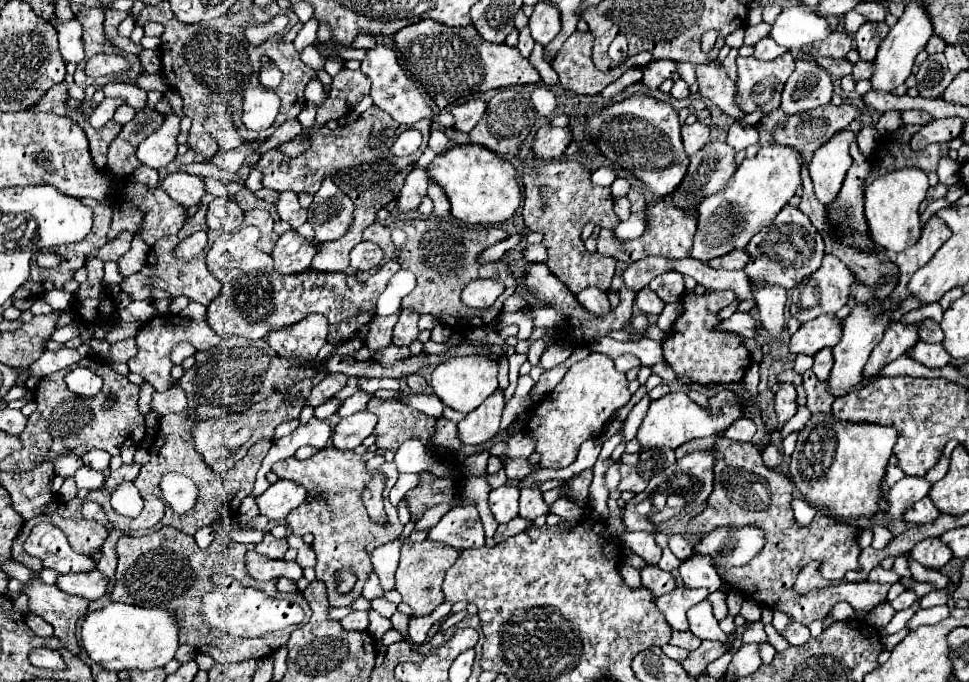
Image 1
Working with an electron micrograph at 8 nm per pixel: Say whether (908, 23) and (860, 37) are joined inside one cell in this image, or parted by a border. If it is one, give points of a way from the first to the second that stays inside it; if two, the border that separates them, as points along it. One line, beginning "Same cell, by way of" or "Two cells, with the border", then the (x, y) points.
Two cells, with the border (871, 62), (875, 59), (879, 44), (881, 43), (881, 40), (884, 40), (885, 36), (887, 36), (887, 34), (889, 33), (890, 27)

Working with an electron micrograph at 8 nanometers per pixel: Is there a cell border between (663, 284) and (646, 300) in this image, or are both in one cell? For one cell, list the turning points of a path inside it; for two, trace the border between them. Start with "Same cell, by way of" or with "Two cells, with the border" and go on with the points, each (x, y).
Two cells, with the border (648, 286), (649, 288), (651, 288), (653, 292), (655, 292), (657, 296), (659, 296), (661, 300), (663, 300), (663, 302), (666, 305)

